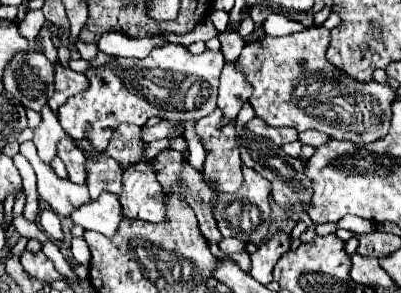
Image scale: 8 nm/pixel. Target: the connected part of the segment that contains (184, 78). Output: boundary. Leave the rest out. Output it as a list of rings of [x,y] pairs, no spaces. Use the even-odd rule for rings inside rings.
[[[164,45],[154,49],[146,59],[124,59],[116,57],[112,59],[110,65],[100,67],[100,69],[90,69],[86,77],[90,79],[90,87],[76,95],[70,97],[60,109],[58,109],[58,121],[64,127],[64,131],[72,139],[82,139],[88,137],[94,145],[96,151],[106,149],[110,131],[118,127],[118,123],[134,123],[134,125],[144,125],[148,117],[162,117],[170,121],[194,121],[210,113],[210,109],[216,109],[216,89],[218,89],[218,77],[220,69],[224,65],[224,55],[222,53],[212,53],[204,51],[202,55],[192,55],[186,47],[182,45]],[[86,123],[92,123],[92,131],[86,131]]]

